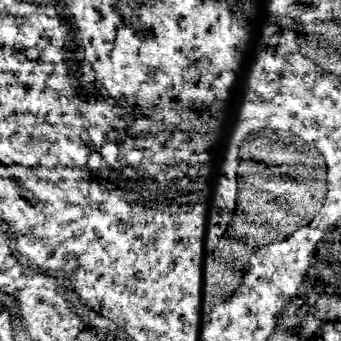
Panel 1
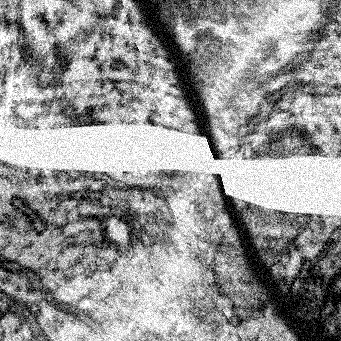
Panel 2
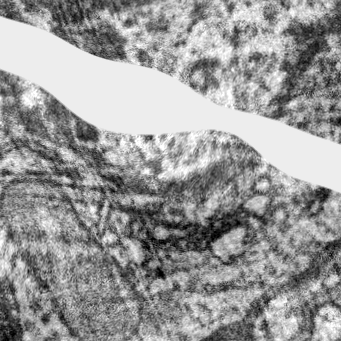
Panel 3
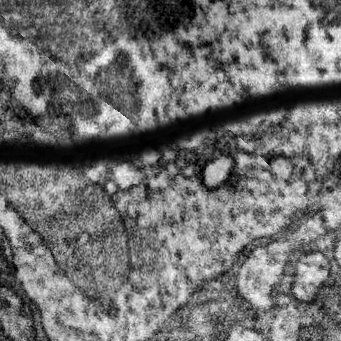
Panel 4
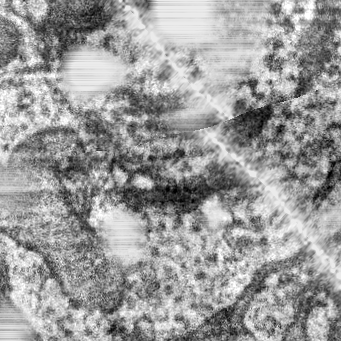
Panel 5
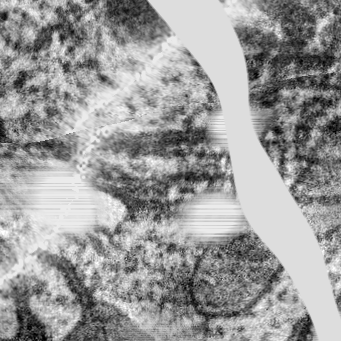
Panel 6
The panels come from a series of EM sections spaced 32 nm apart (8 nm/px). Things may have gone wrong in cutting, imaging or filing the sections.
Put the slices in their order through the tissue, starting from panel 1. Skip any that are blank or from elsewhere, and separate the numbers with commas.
1, 5, 6, 3, 4, 2

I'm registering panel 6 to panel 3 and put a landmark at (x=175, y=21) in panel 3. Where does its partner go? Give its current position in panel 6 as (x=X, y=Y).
(x=119, y=70)

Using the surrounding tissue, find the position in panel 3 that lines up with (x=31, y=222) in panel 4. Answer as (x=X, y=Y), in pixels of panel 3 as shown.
(x=40, y=274)

